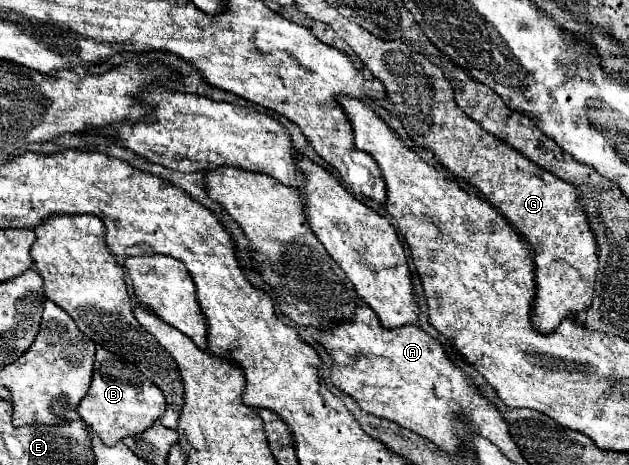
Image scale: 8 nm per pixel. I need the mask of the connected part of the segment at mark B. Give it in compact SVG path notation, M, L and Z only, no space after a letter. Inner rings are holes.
M102 347L96 351L92 383L90 383L86 397L78 405L78 415L82 417L82 421L106 445L114 445L128 435L138 435L138 433L146 431L166 411L166 399L150 379L146 379L136 367L132 373L130 365L124 367L124 365L112 363L112 361L114 361L114 355L110 351L102 349ZM108 365L118 365L118 367L108 367ZM116 369L120 369L120 371L116 371Z

